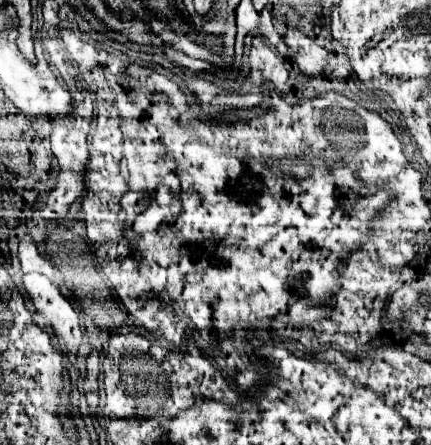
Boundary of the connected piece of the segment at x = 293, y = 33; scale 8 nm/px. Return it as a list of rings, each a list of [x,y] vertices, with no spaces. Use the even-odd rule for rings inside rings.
[[[290,30],[288,36],[290,36],[290,40],[288,40],[290,54],[294,56],[294,60],[300,66],[300,70],[308,78],[324,74],[328,52],[322,46],[318,46],[314,40],[310,40],[304,34],[300,34],[298,30]],[[302,36],[304,36],[304,40],[302,40]]]

